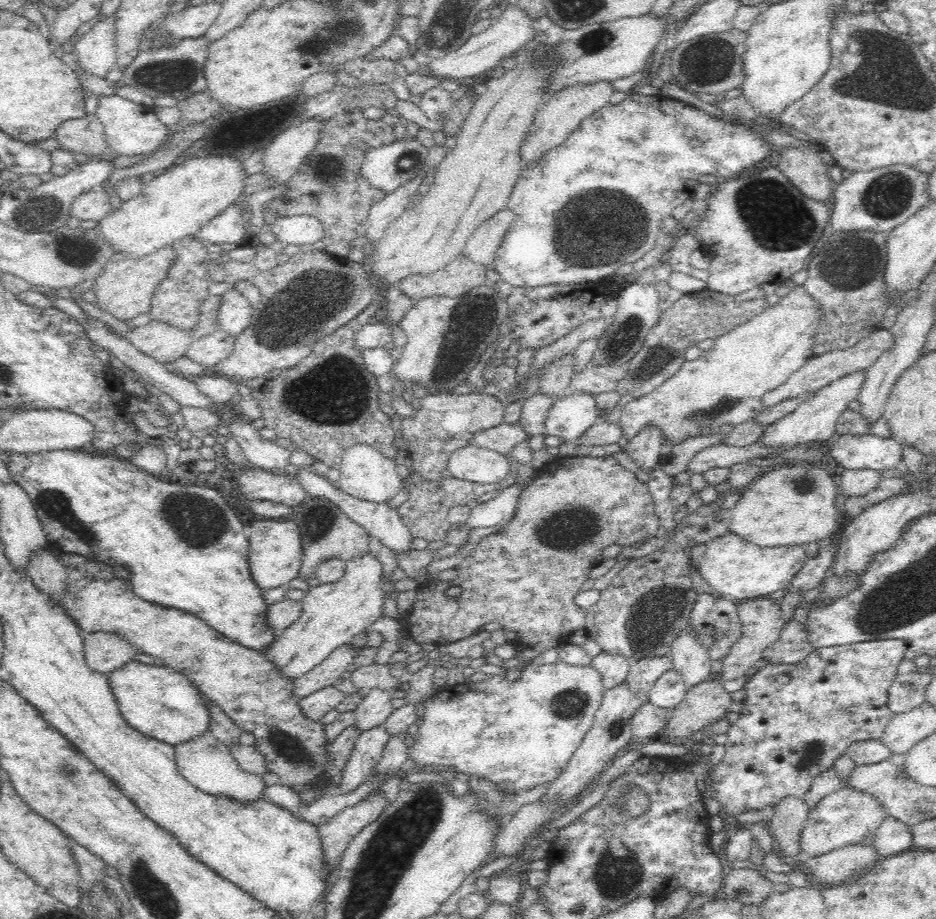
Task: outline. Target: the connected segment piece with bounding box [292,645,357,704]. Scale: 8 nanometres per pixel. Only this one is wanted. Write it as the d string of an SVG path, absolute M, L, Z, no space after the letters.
M341 646L304 676L293 680L292 697L296 703L323 688L334 687L342 673L352 667L356 647Z

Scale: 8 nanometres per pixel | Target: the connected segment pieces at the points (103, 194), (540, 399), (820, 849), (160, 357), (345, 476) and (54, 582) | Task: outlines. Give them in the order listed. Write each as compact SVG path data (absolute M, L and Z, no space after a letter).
M101 185L75 198L69 208L71 216L76 217L79 221L94 220L97 223L112 211L110 196Z
M536 390L522 402L519 423L529 436L538 436L544 433L544 420L557 398Z
M842 786L828 794L809 812L800 837L801 849L805 857L814 857L845 846L858 845L863 838L874 834L888 817L888 811L875 796L850 786Z
M158 321L136 327L124 336L136 350L163 365L182 358L193 339L190 333Z
M364 443L351 446L344 454L344 462L336 484L345 494L375 504L389 504L402 489L401 476L393 460L385 458L374 447L366 446Z
M47 546L38 548L28 558L27 573L32 582L42 592L50 595L58 605L61 605L62 594L66 588L67 572L59 557Z

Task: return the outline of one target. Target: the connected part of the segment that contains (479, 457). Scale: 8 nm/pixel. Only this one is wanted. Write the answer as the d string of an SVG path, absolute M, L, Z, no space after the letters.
M468 445L450 456L447 470L457 480L499 485L509 480L510 464L506 456Z

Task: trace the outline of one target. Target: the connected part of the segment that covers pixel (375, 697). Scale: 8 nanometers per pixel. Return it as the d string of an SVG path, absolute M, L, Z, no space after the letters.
M374 689L361 699L359 707L353 712L353 726L358 729L358 735L367 730L383 726L388 720L394 710L390 695L391 693L388 691Z

